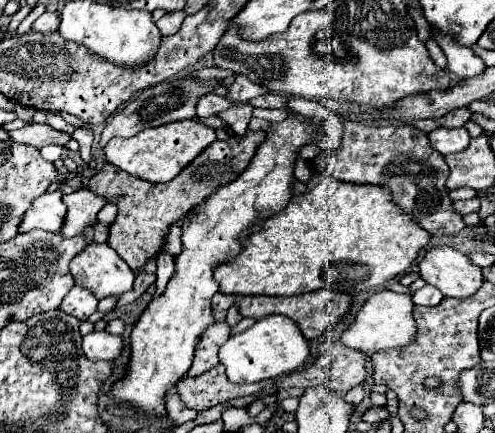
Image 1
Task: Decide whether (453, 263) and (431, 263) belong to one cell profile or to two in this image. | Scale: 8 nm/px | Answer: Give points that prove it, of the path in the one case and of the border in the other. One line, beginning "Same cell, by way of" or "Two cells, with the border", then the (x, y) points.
Same cell, by way of (442, 261)

